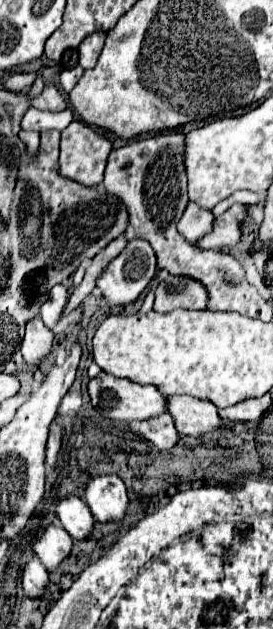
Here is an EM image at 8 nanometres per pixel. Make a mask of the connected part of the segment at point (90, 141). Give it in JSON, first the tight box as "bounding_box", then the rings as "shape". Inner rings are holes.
{"bounding_box":[59,120,113,186],"shape":[[[73,120],[63,132],[61,132],[61,156],[59,156],[59,174],[77,180],[85,186],[95,186],[103,182],[103,172],[107,164],[107,156],[111,152],[113,144],[111,138],[103,130],[95,130],[93,126]]]}

